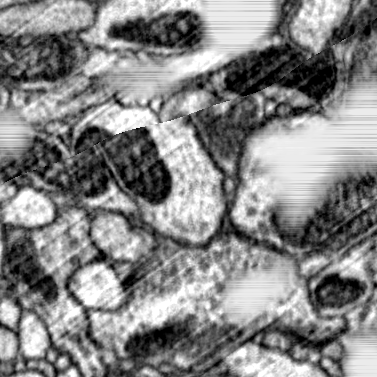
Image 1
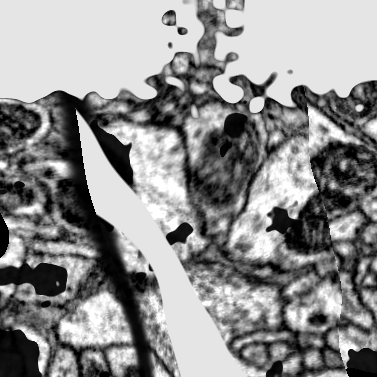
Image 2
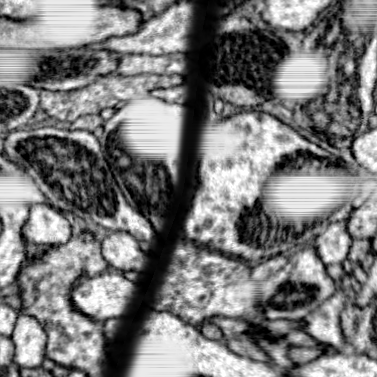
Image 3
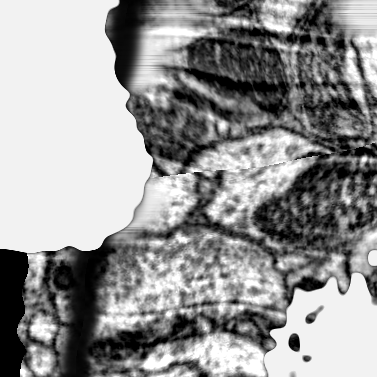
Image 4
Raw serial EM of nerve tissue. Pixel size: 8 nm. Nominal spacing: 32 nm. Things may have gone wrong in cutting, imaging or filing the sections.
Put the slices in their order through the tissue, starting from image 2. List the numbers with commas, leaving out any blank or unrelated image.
2, 3, 4, 1

